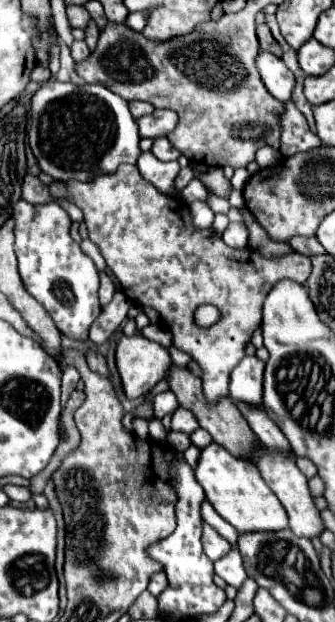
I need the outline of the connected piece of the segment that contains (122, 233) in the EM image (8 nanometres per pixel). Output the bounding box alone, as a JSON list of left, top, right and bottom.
[48,165,312,401]

